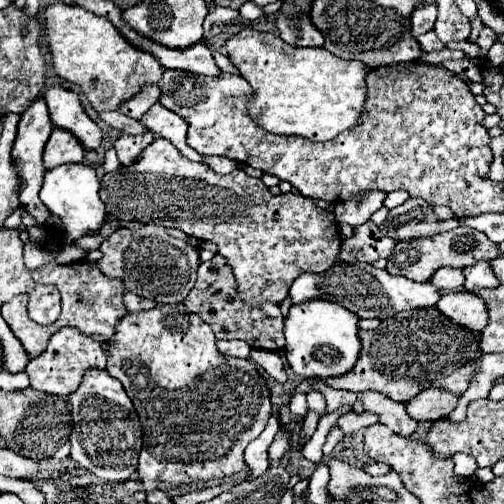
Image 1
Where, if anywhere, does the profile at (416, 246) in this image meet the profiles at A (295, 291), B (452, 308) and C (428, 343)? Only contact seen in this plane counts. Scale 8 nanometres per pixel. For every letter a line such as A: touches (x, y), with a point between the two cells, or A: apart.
A: touches (406, 277)
B: apart
C: apart

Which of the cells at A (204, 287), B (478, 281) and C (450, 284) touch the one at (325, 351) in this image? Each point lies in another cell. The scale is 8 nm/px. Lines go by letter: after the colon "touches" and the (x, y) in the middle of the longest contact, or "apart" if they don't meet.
A: touches (284, 334)
B: apart
C: apart

